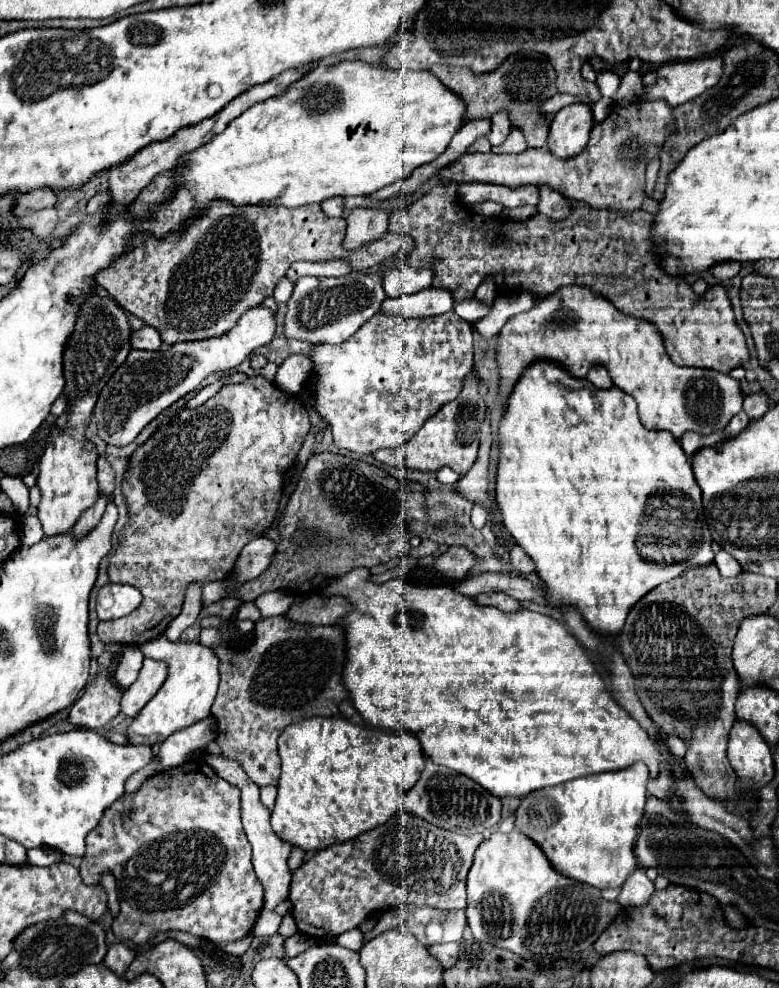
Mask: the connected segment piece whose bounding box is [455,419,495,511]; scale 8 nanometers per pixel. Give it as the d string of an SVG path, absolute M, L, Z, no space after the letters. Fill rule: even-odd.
M485 419L483 429L481 429L481 447L479 447L479 457L475 465L471 467L469 473L465 473L457 483L455 491L469 499L471 503L483 505L487 511L493 509L495 501L489 499L489 479L487 479L487 467L489 467L489 451L491 451L491 429L489 429L489 419Z

